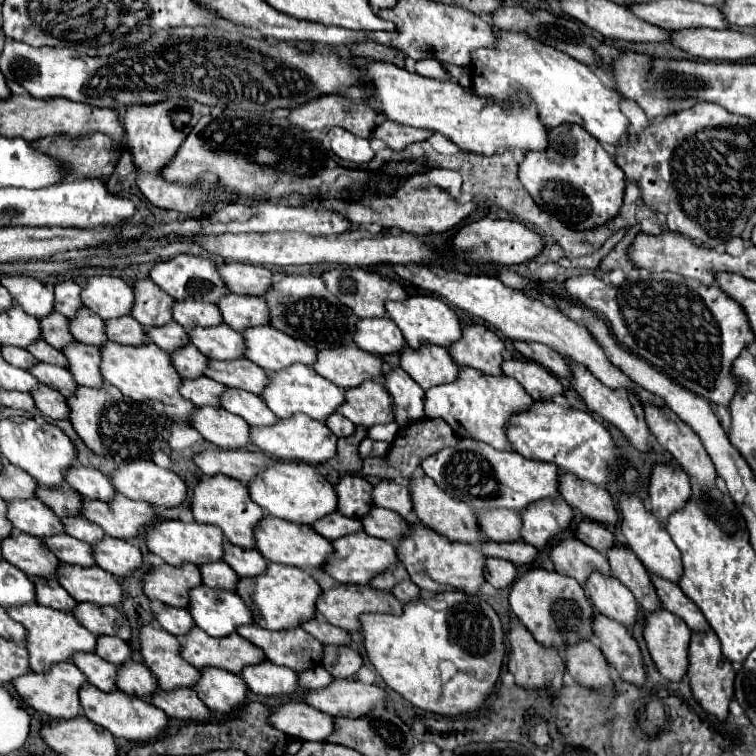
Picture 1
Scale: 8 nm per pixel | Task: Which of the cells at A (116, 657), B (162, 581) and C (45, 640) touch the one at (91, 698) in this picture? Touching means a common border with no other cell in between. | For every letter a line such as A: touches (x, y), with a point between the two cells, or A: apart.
A: apart
B: apart
C: apart

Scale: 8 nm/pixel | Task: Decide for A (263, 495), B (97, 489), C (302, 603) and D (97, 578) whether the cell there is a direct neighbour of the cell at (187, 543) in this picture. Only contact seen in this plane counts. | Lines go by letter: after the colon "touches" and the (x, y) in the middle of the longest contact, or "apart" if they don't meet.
A: apart
B: apart
C: apart
D: apart

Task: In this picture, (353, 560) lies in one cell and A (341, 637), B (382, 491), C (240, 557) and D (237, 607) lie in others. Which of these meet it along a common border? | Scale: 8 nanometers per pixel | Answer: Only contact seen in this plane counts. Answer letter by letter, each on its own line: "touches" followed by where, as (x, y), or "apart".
A: apart
B: apart
C: apart
D: apart

